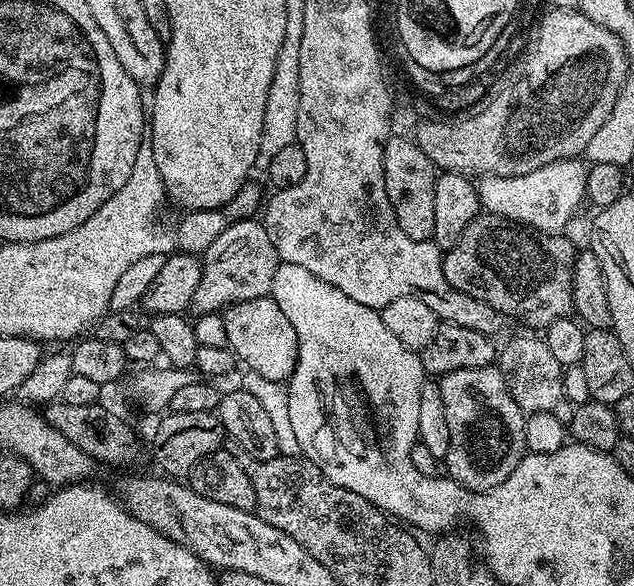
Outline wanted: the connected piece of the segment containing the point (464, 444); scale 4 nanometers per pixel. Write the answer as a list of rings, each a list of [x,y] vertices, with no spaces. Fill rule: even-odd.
[[[498,365],[485,368],[461,368],[461,372],[449,372],[438,379],[441,396],[445,403],[445,417],[449,423],[449,452],[445,459],[446,477],[461,484],[466,490],[477,494],[488,493],[497,484],[509,480],[509,472],[521,464],[523,455],[528,453],[525,444],[527,414],[518,406],[510,394],[508,376]]]

